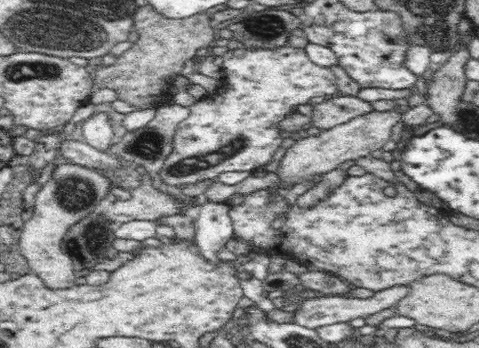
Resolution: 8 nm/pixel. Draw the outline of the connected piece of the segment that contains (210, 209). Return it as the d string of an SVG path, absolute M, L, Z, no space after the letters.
M206 201L200 207L198 219L194 221L197 250L211 264L217 262L219 259L218 252L225 248L228 241L235 238L233 223L231 217L228 215L228 207L229 203L220 204Z

